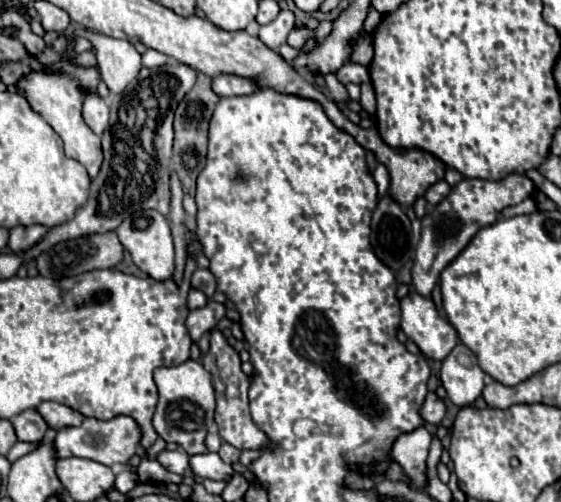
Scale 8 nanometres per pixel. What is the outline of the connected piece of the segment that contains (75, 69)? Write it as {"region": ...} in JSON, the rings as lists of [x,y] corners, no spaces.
{"region":[[[58,62],[52,68],[56,68],[54,74],[44,74],[44,72],[30,72],[28,76],[24,76],[18,82],[18,88],[22,90],[22,94],[28,98],[30,106],[42,114],[46,118],[46,122],[58,132],[58,136],[64,142],[64,152],[68,158],[78,160],[80,164],[86,166],[90,178],[98,176],[100,164],[104,160],[102,156],[102,146],[100,146],[100,138],[86,126],[86,122],[82,120],[82,88],[96,88],[100,74],[94,68],[80,68],[80,66],[72,66],[68,62]]]}

